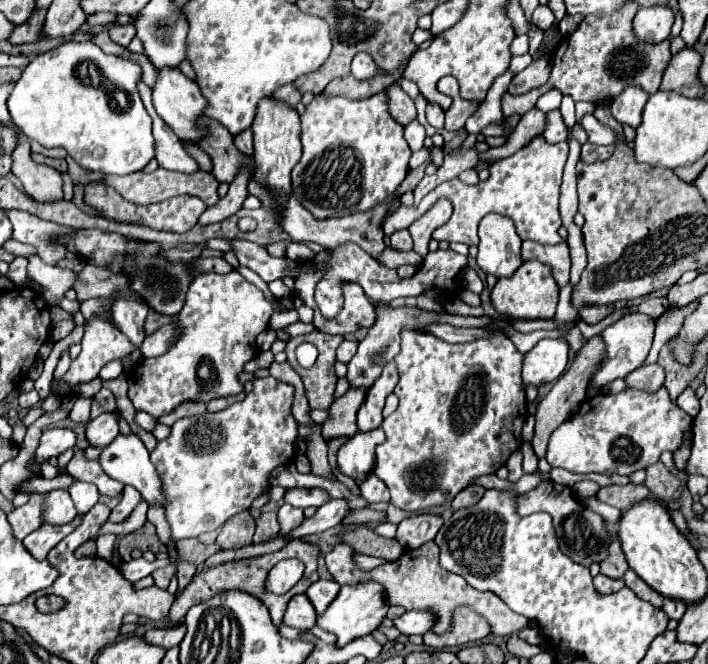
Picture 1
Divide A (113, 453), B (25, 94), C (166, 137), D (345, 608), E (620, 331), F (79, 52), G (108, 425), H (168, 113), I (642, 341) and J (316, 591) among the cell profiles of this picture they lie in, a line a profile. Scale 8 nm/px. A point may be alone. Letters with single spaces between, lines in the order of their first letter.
A
B F
C
D
E I
G
H
J

